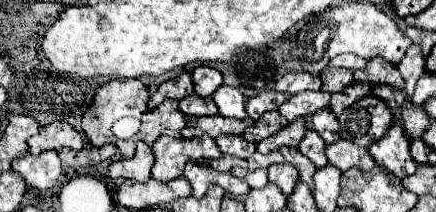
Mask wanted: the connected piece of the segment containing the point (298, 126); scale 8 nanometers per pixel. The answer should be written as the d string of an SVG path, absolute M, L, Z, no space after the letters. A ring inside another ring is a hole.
M300 118L292 124L288 124L284 130L280 130L276 136L270 136L268 140L260 140L258 142L258 152L260 154L268 154L280 146L290 146L290 148L296 148L300 144L300 140L304 138L304 132L306 132L306 120Z

